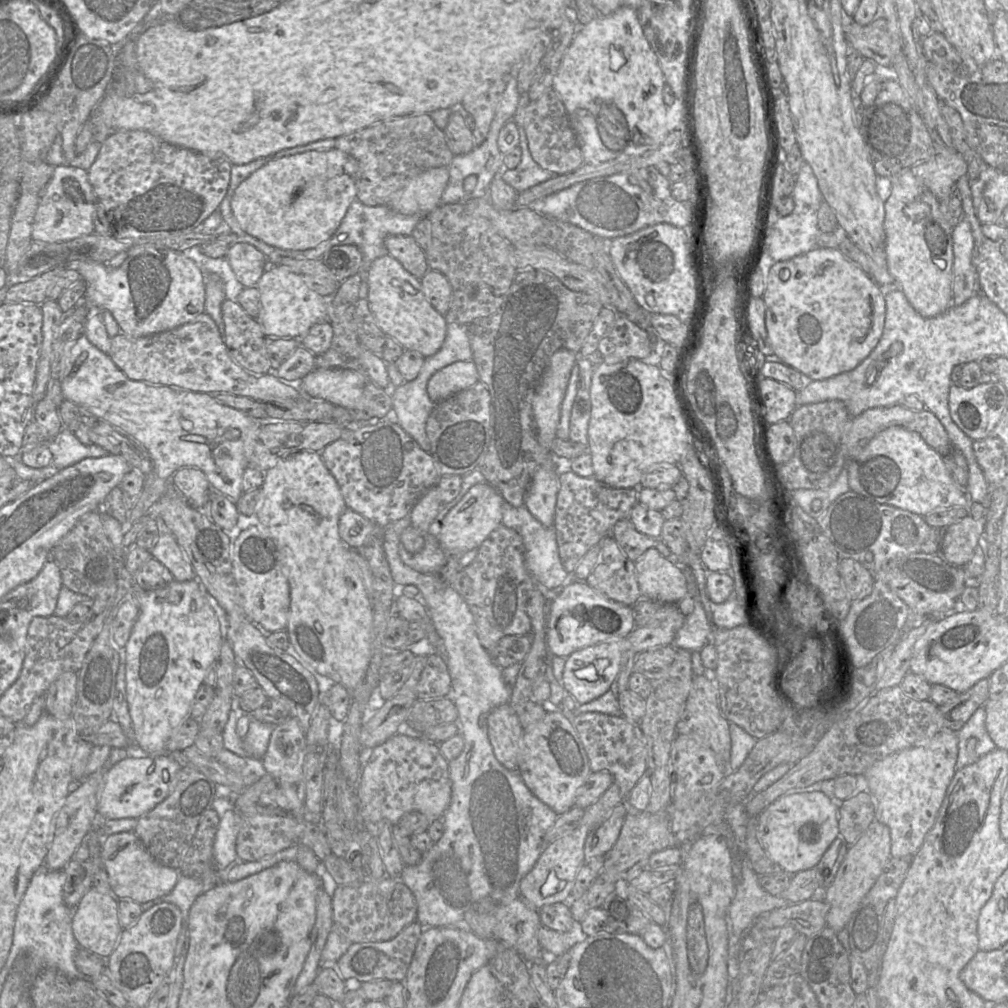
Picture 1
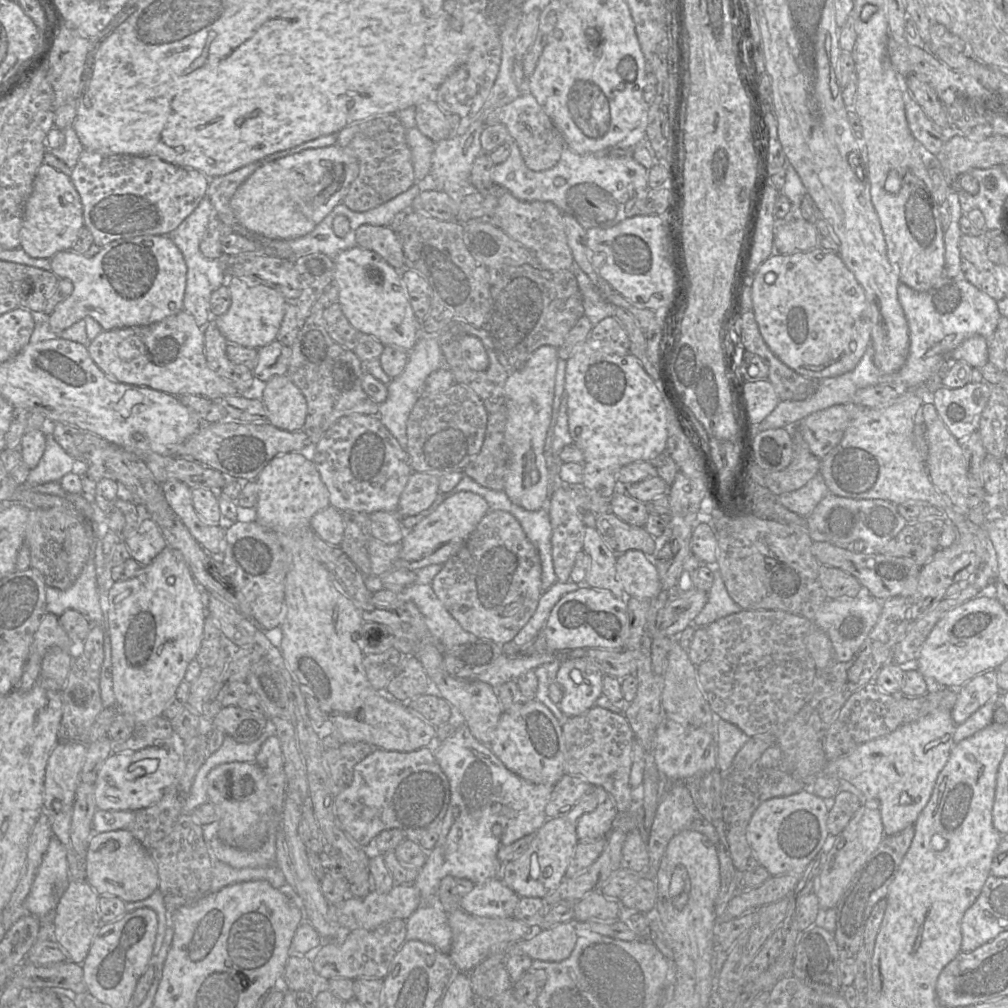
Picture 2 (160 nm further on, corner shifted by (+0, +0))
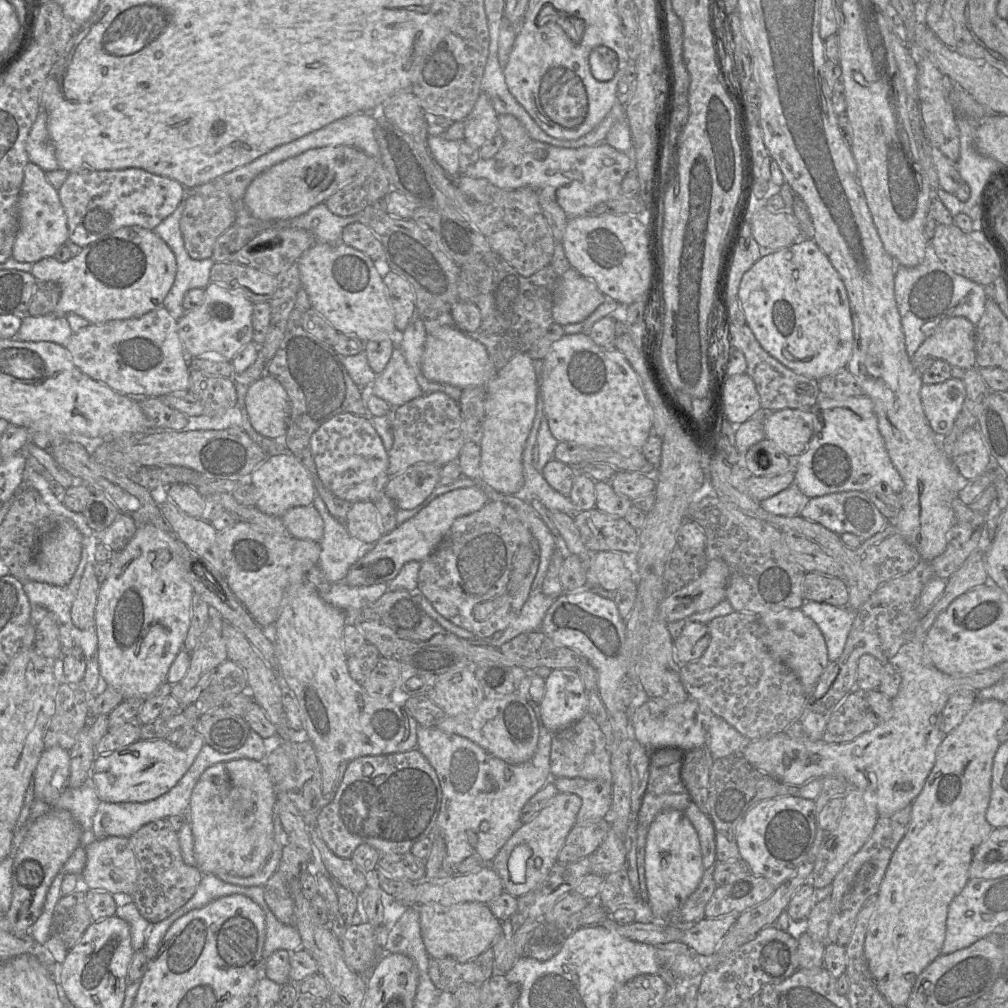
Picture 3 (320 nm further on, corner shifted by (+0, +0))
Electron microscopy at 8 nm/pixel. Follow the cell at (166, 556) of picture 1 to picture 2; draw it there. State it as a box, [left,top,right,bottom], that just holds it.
[123,517,167,566]

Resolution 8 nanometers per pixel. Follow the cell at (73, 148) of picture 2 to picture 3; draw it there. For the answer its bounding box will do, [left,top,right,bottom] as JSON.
[26,105,60,172]

